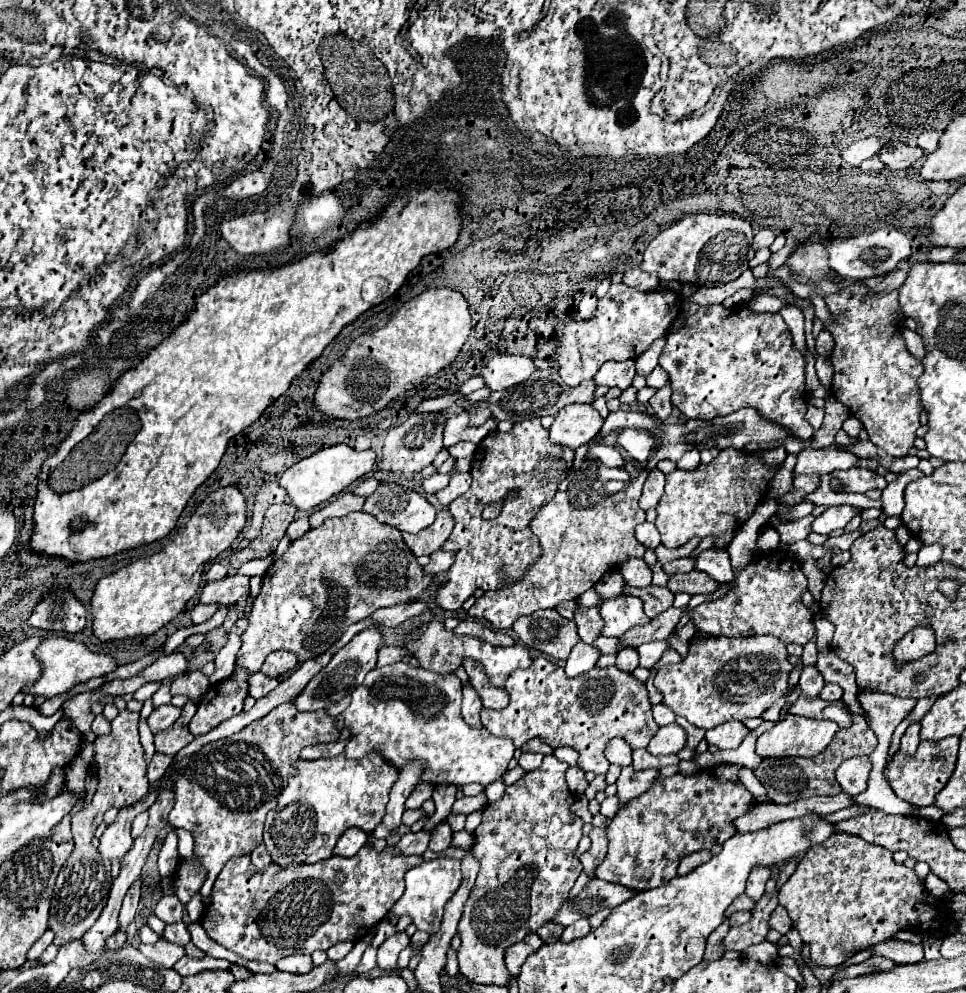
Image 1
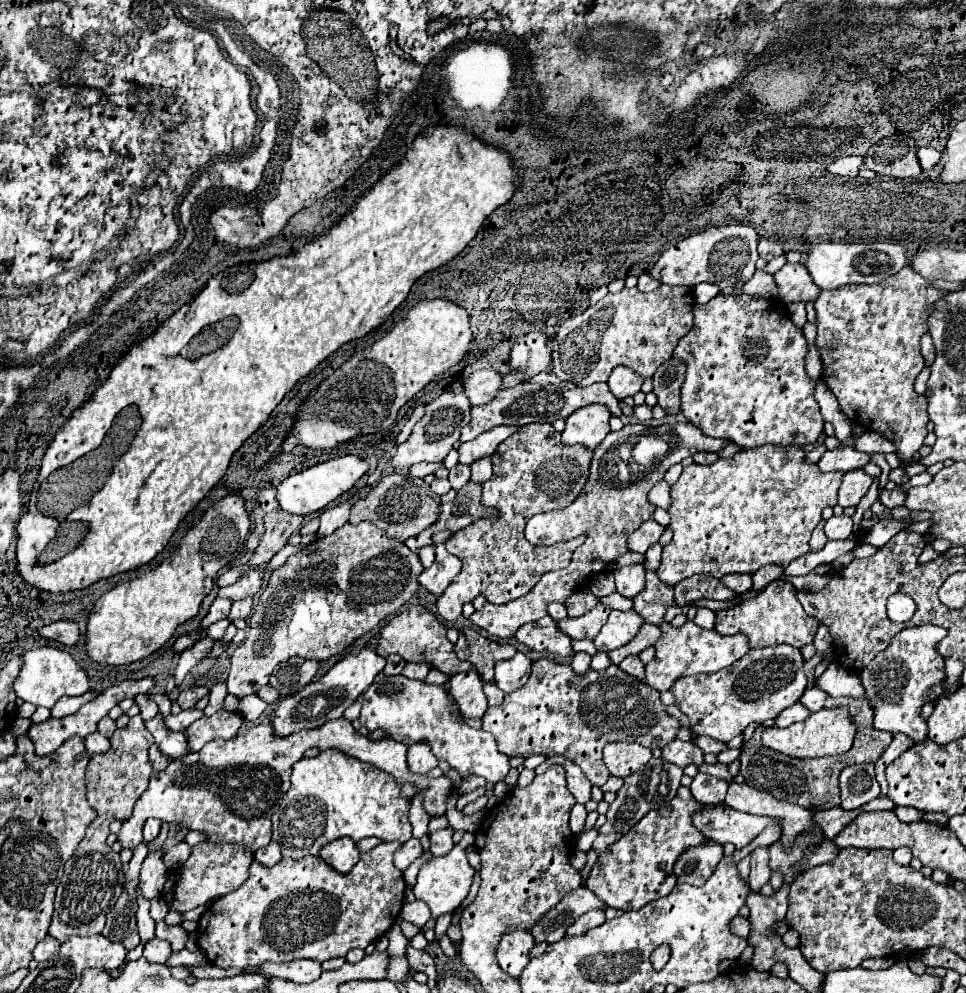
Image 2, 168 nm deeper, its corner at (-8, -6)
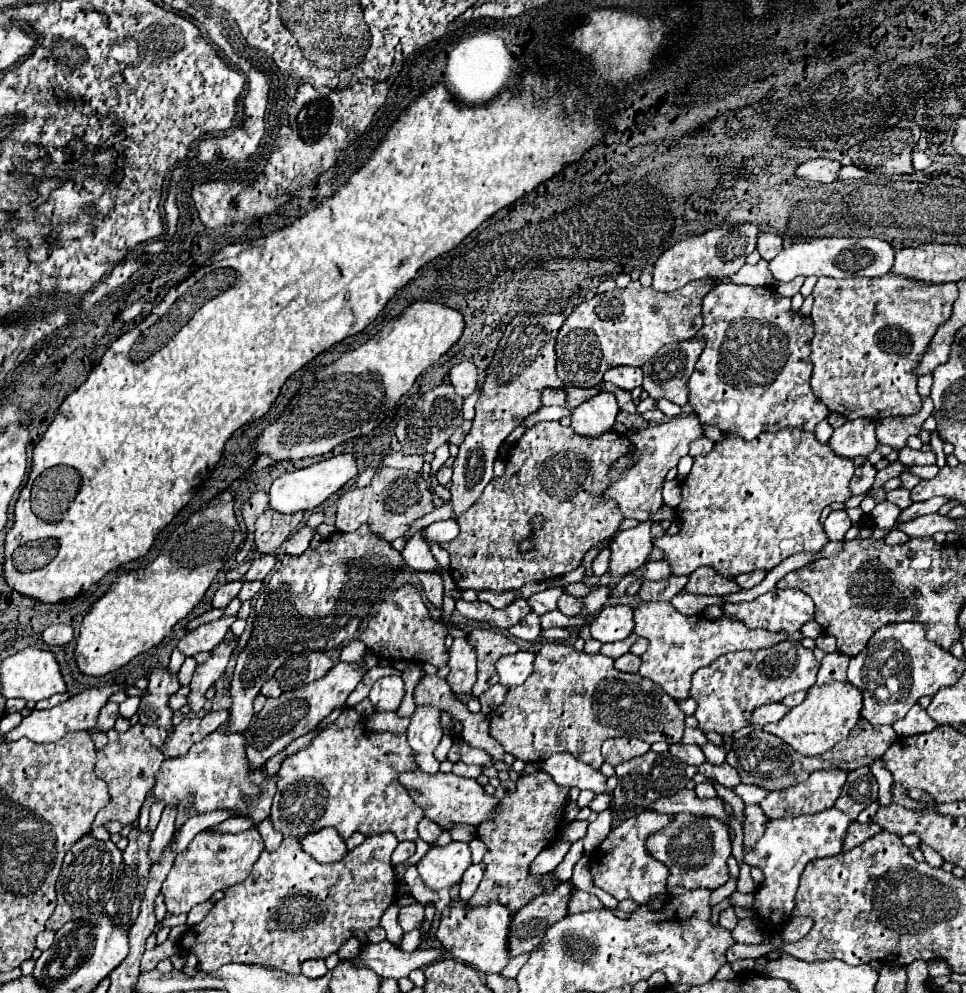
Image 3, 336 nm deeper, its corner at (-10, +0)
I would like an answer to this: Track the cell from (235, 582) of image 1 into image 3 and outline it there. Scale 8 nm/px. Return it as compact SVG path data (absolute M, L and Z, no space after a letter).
M262 555L262 557L254 559L254 563L252 563L250 571L244 575L244 579L246 581L254 581L254 579L262 581L274 569L274 565L276 565L276 557L274 555Z

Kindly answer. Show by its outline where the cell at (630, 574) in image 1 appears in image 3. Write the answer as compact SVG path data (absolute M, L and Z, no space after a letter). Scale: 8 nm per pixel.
M600 587L600 589L592 591L586 599L582 599L582 609L578 615L596 615L604 607L606 601L608 601L606 587Z

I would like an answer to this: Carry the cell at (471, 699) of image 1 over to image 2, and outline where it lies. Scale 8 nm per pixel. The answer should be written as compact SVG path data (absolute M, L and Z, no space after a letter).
M476 671L456 673L450 679L450 691L452 691L452 697L456 699L460 715L466 719L470 717L480 719L488 709L486 695L482 691L482 681Z

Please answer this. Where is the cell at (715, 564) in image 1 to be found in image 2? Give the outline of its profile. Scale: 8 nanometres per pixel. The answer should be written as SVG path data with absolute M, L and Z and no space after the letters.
M728 573L728 575L724 575L722 577L722 583L726 585L726 587L730 587L734 593L738 593L738 595L742 595L742 593L746 593L750 587L752 587L752 579L750 579L750 575L740 575L740 573Z

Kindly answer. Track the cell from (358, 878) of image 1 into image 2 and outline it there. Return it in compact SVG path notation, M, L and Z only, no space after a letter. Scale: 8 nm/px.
M380 843L378 847L362 853L350 873L338 873L320 857L300 861L282 859L274 867L264 867L252 861L250 877L236 891L218 897L200 917L196 933L198 945L208 961L222 969L244 969L266 961L284 963L294 959L314 959L322 963L332 957L346 957L346 953L354 947L366 949L394 925L404 905L406 881L394 865L394 853L398 849L400 843Z

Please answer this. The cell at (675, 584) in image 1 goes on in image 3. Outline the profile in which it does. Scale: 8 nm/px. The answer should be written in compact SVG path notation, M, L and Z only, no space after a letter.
M700 567L690 575L690 581L686 585L688 593L700 593L700 595L728 595L740 591L740 585L734 579L722 577L712 567Z

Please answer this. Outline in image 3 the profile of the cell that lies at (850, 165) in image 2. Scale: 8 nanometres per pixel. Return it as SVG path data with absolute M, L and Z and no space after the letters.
M812 159L802 163L796 169L796 177L804 179L804 181L816 181L816 183L832 183L838 175L840 163L838 161L830 161L830 159Z

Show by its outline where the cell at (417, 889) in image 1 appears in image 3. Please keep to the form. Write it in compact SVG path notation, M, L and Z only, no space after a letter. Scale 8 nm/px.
M448 843L444 847L430 847L430 851L418 861L418 873L422 877L422 881L426 883L426 887L430 889L450 889L454 883L460 883L462 879L462 873L472 865L472 859L470 859L470 849L468 849L468 843Z

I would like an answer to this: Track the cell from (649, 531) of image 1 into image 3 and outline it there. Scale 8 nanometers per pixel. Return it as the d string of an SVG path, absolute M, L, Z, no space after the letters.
M644 521L634 529L620 531L616 539L610 543L610 581L608 581L608 595L614 593L620 579L638 567L642 567L646 561L650 561L652 553L652 537L650 537L650 525L652 521Z

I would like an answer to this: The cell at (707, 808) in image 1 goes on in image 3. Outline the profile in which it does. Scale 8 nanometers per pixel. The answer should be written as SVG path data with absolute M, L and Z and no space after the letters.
M642 811L638 817L632 817L620 827L612 829L610 835L590 855L590 873L594 885L616 899L634 899L638 905L644 905L648 903L648 899L666 893L666 879L670 873L666 871L666 865L654 861L654 857L646 853L646 837L666 827L670 823L670 817L672 815Z

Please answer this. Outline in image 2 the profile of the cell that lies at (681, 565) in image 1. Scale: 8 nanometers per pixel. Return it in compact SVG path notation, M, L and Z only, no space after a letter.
M762 445L736 453L730 459L718 459L712 465L692 463L684 467L680 479L672 485L668 527L674 539L664 547L658 577L668 585L676 585L684 577L696 573L720 579L726 573L754 573L768 563L786 567L790 561L810 551L808 539L822 519L822 509L836 505L840 481L842 473L820 473L816 465L804 463L800 447Z

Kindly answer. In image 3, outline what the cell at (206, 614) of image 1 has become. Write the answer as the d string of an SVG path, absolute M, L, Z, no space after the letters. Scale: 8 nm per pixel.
M234 581L234 583L222 585L222 587L216 591L216 595L214 595L214 599L212 599L212 605L218 607L218 609L224 609L224 607L238 595L240 589L242 589L242 581Z

